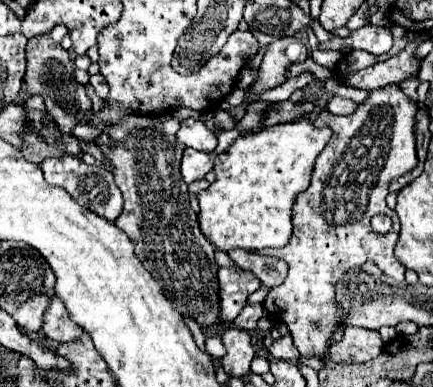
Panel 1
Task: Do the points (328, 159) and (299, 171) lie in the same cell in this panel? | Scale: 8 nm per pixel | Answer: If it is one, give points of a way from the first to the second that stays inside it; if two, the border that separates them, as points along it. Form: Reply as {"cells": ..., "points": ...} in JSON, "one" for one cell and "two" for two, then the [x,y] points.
{"cells":"two","points":[[294,226],[295,222],[292,220],[292,214],[294,213],[297,197],[309,188],[315,161],[333,136],[330,127],[320,128],[314,123]]}

